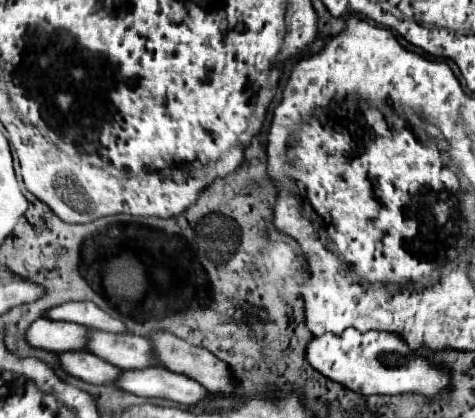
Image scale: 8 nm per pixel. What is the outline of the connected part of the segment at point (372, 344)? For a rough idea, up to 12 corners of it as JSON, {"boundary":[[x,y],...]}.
{"boundary":[[344,329],[306,361],[360,395],[448,391],[448,369],[384,331]]}

